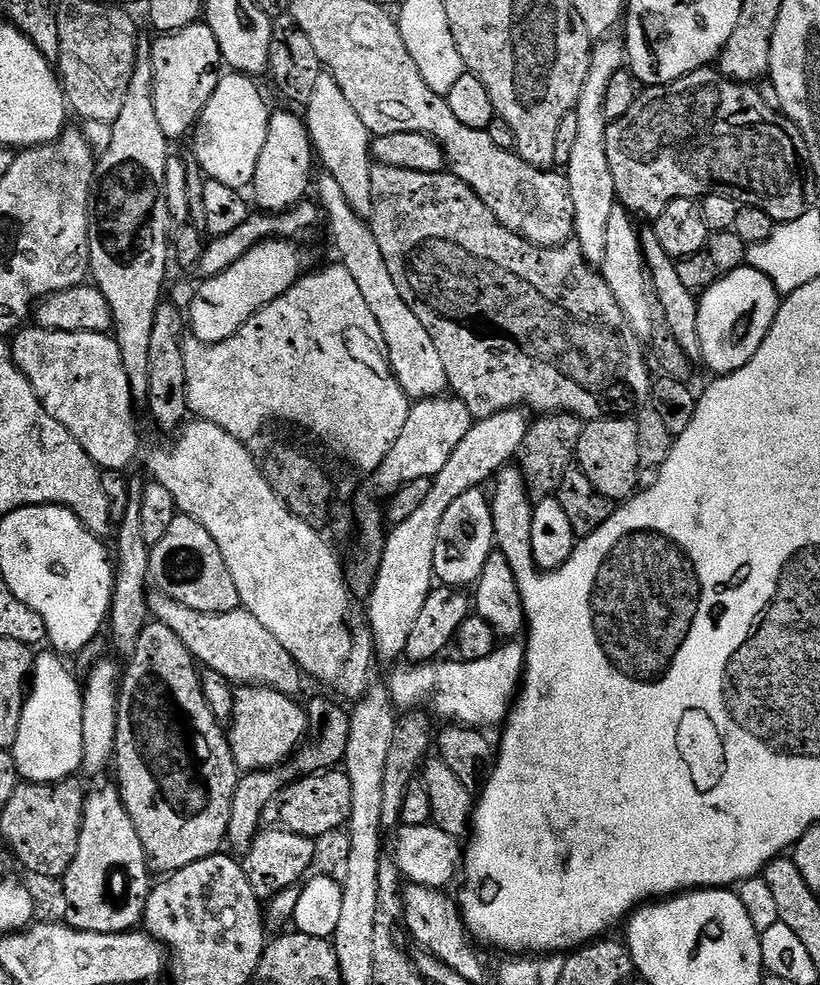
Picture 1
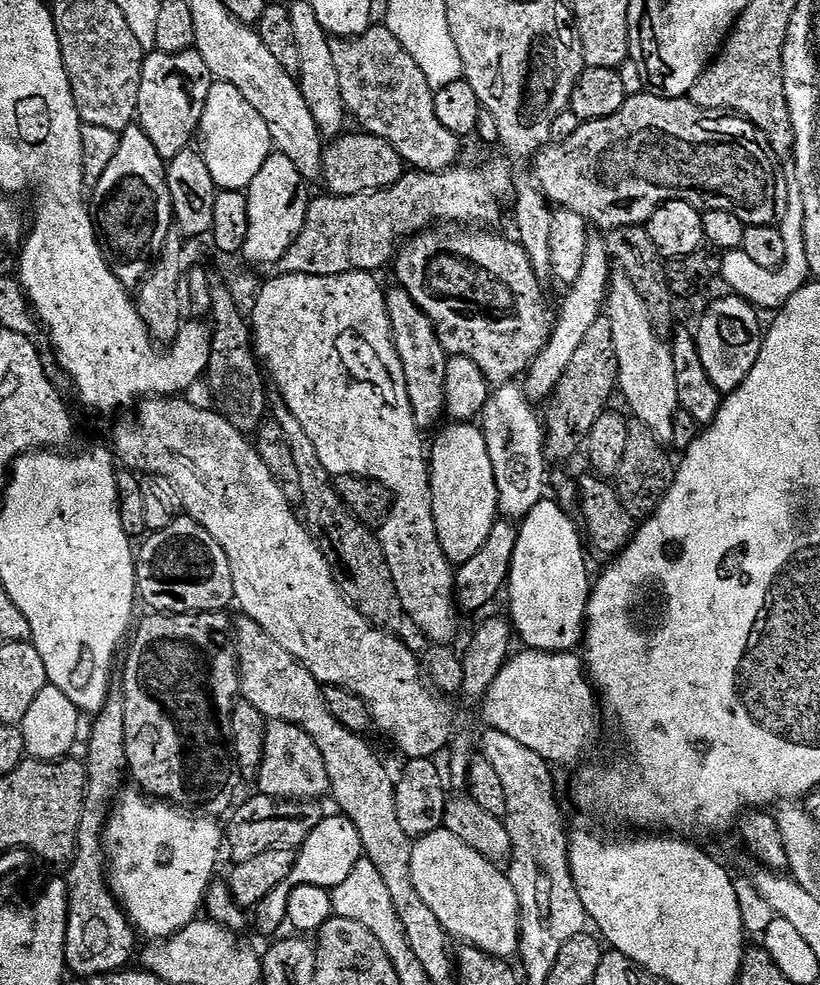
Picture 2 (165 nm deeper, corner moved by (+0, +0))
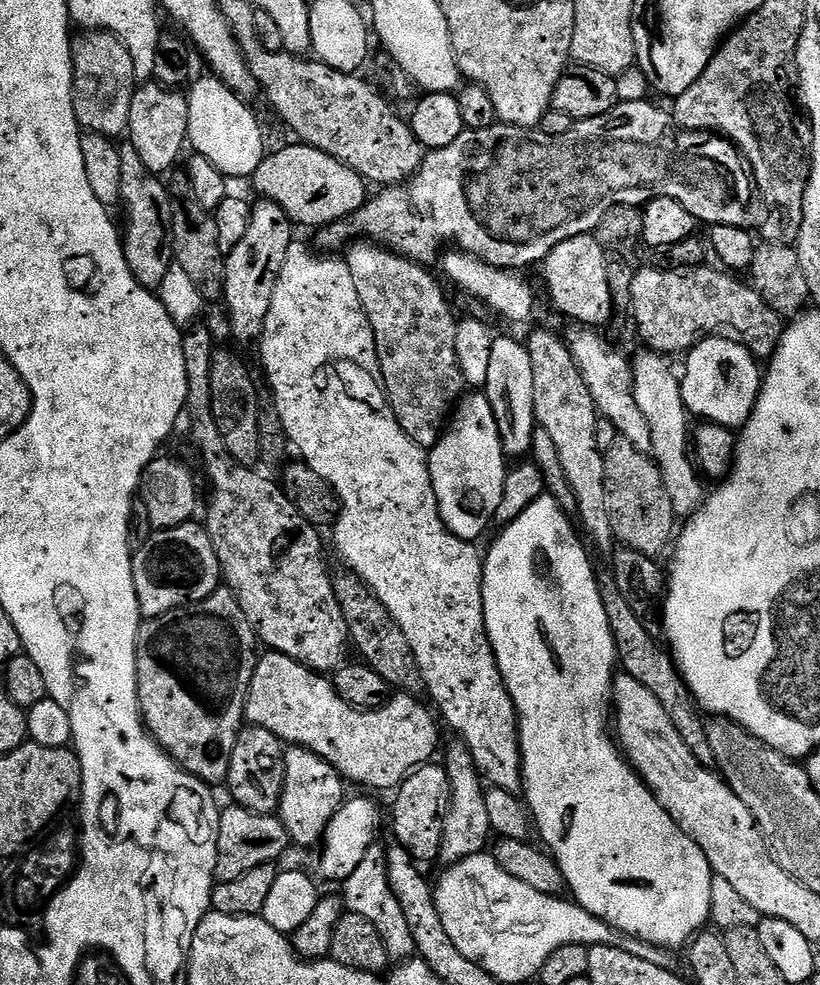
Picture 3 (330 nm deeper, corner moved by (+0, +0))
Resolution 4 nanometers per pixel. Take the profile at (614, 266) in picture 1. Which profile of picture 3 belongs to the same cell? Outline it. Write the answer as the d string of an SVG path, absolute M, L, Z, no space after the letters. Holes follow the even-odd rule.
M644 350L640 357L632 360L634 396L638 398L638 408L642 410L642 414L646 414L646 422L650 422L652 456L660 467L666 494L670 494L670 502L677 517L687 518L693 516L704 504L705 481L698 469L690 464L689 456L686 455L686 448L690 443L690 413L684 407L680 380L664 360L667 359L661 353L651 350Z

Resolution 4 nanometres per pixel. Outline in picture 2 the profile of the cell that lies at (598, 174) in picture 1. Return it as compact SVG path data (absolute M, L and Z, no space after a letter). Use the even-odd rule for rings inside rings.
M589 239L586 246L586 258L582 262L582 274L578 274L576 281L567 289L568 297L565 298L560 313L555 313L552 334L545 342L544 349L528 365L528 371L523 377L522 387L529 400L533 402L543 400L544 402L552 396L559 384L559 379L570 364L570 358L577 353L582 338L586 337L587 330L601 317L606 304L609 279L608 245L603 239Z

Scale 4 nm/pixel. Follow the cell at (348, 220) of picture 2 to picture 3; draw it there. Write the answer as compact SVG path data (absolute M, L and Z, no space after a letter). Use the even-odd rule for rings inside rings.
M625 99L617 104L614 110L610 110L598 118L575 121L571 130L567 134L561 134L559 138L550 138L550 134L539 130L519 128L513 124L501 124L499 122L486 130L478 130L477 132L465 130L456 141L450 142L450 146L431 149L425 155L420 171L411 180L377 191L380 193L377 196L375 193L354 215L347 216L336 224L329 224L326 228L319 229L320 244L324 247L321 249L336 250L332 248L340 247L343 249L349 243L348 236L356 236L352 238L371 240L381 246L391 248L392 251L400 253L401 256L407 256L410 260L417 260L419 264L432 266L435 260L437 263L438 257L441 255L442 247L440 248L440 244L446 243L447 240L453 240L456 243L453 245L457 249L473 253L479 260L484 260L495 268L524 270L520 268L528 268L531 264L539 265L550 254L550 250L554 250L554 246L567 244L575 236L587 236L595 233L604 215L612 208L640 208L658 198L674 198L678 202L682 202L682 206L686 206L686 210L690 210L690 214L694 214L694 218L701 225L721 224L722 226L748 228L752 220L754 177L744 157L740 155L740 149L731 140L719 134L690 132L686 128L681 128L676 123L676 118L671 111L664 109L663 112L656 104L647 104L644 100L627 100Z

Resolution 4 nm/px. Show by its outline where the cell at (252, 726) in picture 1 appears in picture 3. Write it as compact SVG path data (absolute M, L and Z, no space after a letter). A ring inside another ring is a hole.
M289 747L284 753L284 789L280 799L278 815L288 831L289 841L293 845L301 844L304 848L312 848L321 843L334 818L337 810L344 805L346 793L344 793L346 781L339 772L336 771L336 765L324 760L318 754L314 754L308 748Z

